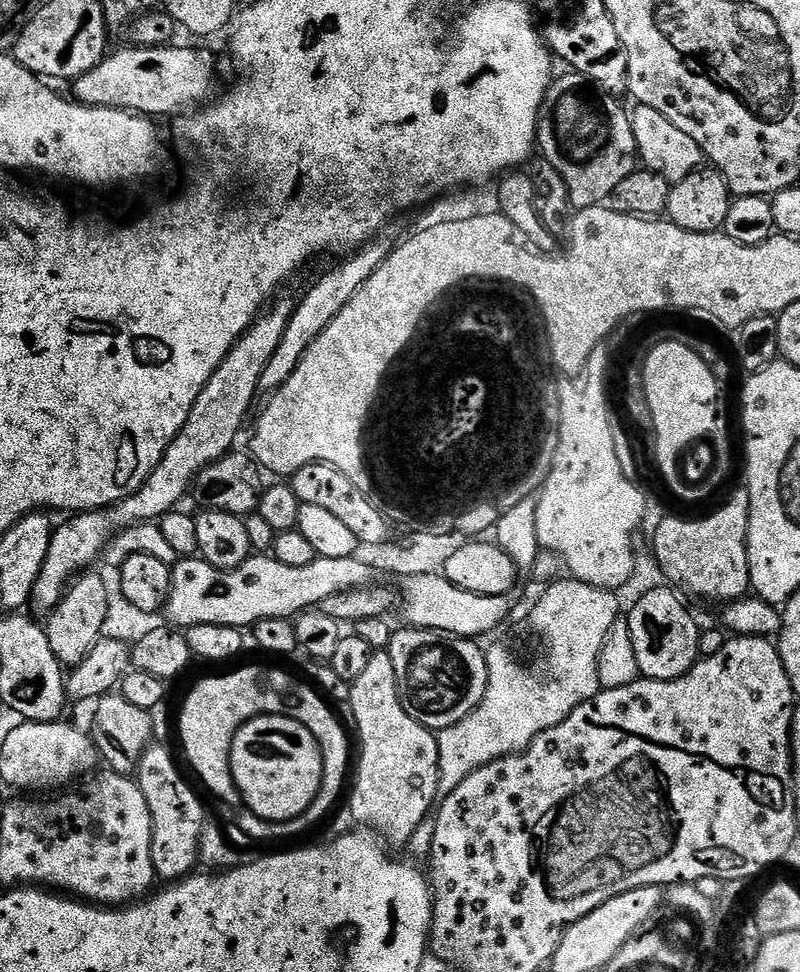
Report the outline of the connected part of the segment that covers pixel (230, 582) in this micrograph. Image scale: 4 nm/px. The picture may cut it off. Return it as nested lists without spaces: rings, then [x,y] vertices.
[[[253,554],[249,556],[242,566],[234,570],[218,570],[210,566],[205,560],[193,558],[193,560],[181,559],[172,568],[172,593],[168,595],[166,613],[173,625],[187,630],[199,624],[221,624],[241,630],[251,629],[258,622],[266,618],[282,618],[287,620],[295,618],[301,612],[315,609],[326,598],[334,594],[342,594],[346,590],[363,588],[373,583],[373,565],[366,559],[360,560],[356,556],[350,558],[326,558],[319,557],[310,566],[285,566],[278,562],[272,554]]]

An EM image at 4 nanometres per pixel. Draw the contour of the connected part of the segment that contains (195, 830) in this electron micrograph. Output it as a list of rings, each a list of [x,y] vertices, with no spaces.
[[[153,743],[144,752],[140,766],[134,773],[146,798],[146,806],[152,819],[152,861],[157,877],[164,882],[175,882],[193,875],[200,858],[200,839],[204,833],[206,817],[204,804],[196,792],[184,781],[176,760],[168,748]]]

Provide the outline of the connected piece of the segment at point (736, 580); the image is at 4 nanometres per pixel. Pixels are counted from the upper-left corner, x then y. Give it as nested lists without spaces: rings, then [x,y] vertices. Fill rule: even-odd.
[[[740,493],[725,508],[701,520],[668,516],[652,536],[652,550],[669,585],[700,600],[737,601],[750,592],[748,565],[748,494]]]

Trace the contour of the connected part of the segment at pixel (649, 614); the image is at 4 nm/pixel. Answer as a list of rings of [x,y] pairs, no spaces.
[[[663,587],[652,588],[645,596],[638,597],[632,613],[626,616],[630,638],[634,638],[634,654],[638,657],[640,675],[649,680],[676,680],[701,659],[701,625],[696,625],[687,606],[679,600],[681,597],[671,587]]]

